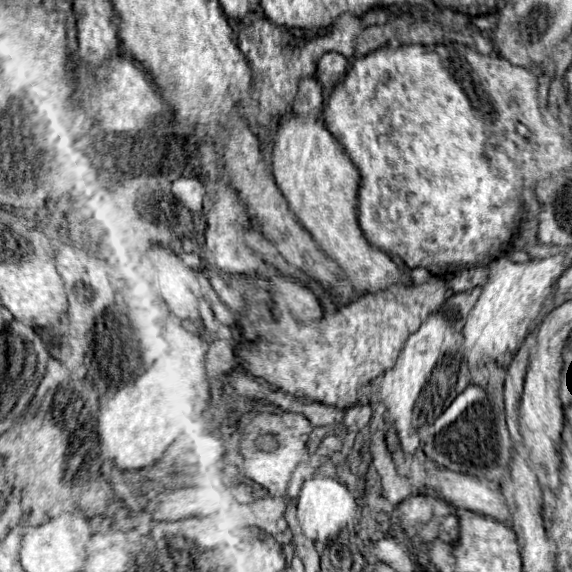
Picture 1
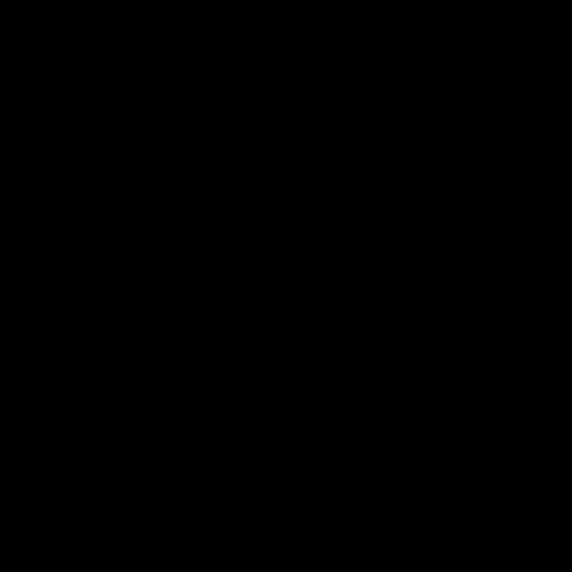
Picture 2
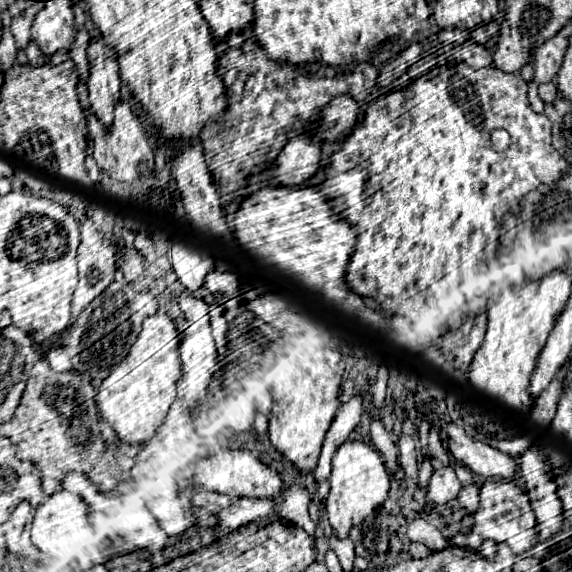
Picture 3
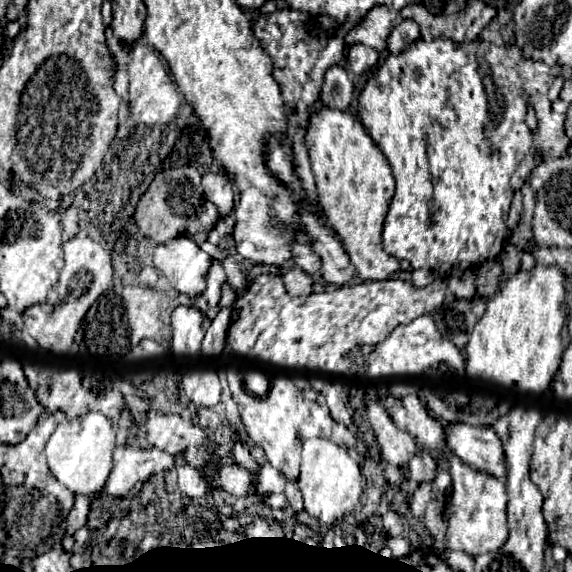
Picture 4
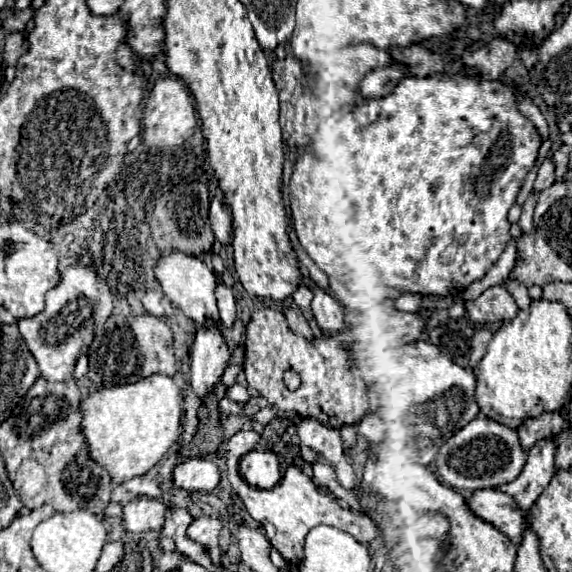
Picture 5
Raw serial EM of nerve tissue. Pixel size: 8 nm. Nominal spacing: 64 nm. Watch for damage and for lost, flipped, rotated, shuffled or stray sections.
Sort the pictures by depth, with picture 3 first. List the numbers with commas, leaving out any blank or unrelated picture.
3, 1, 4, 5

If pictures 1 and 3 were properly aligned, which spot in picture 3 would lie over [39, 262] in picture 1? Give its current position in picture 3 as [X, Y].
[60, 255]

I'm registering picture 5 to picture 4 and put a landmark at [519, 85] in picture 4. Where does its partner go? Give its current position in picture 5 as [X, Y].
[538, 117]

